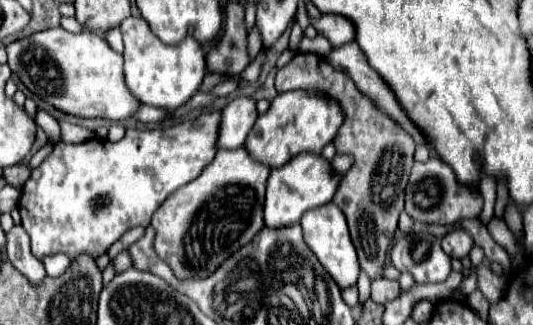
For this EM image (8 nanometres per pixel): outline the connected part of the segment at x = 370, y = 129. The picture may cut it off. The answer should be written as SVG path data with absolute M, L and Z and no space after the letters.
M300 52L284 68L278 70L276 90L288 92L296 88L330 96L340 104L344 112L344 122L334 138L334 146L338 154L348 154L354 158L354 162L342 176L332 202L344 212L348 220L360 268L372 280L376 280L384 274L388 252L398 230L398 216L404 210L404 190L414 164L416 142L398 122L380 112L374 102L354 86L354 80L348 74L336 70L324 56Z

